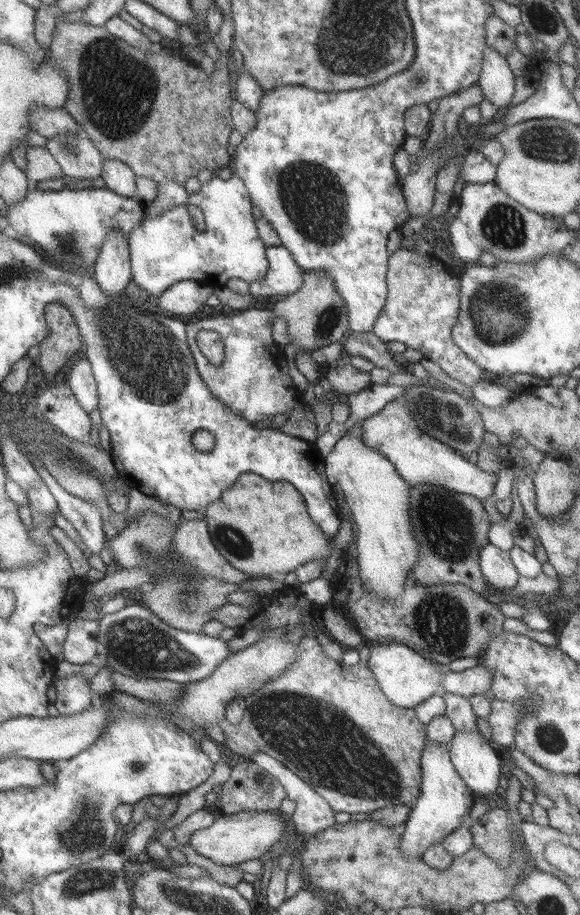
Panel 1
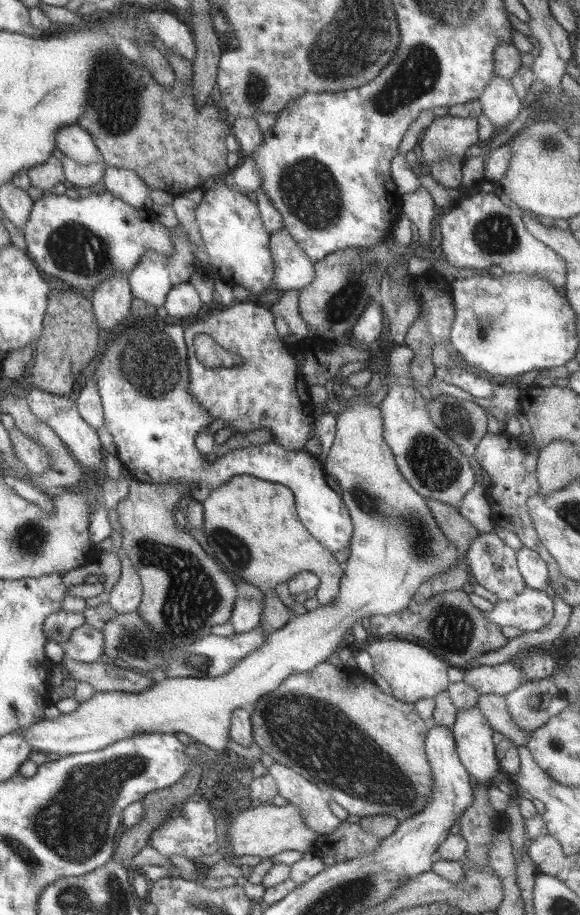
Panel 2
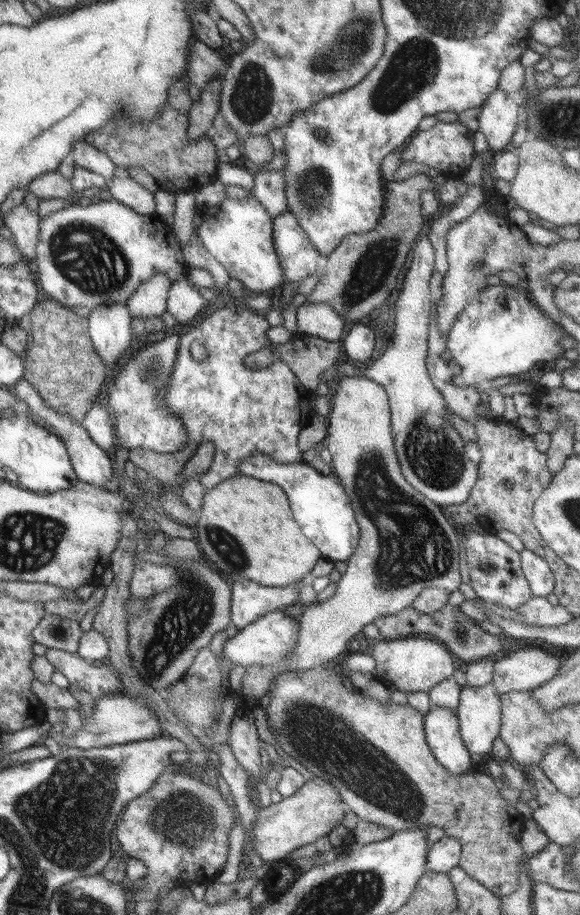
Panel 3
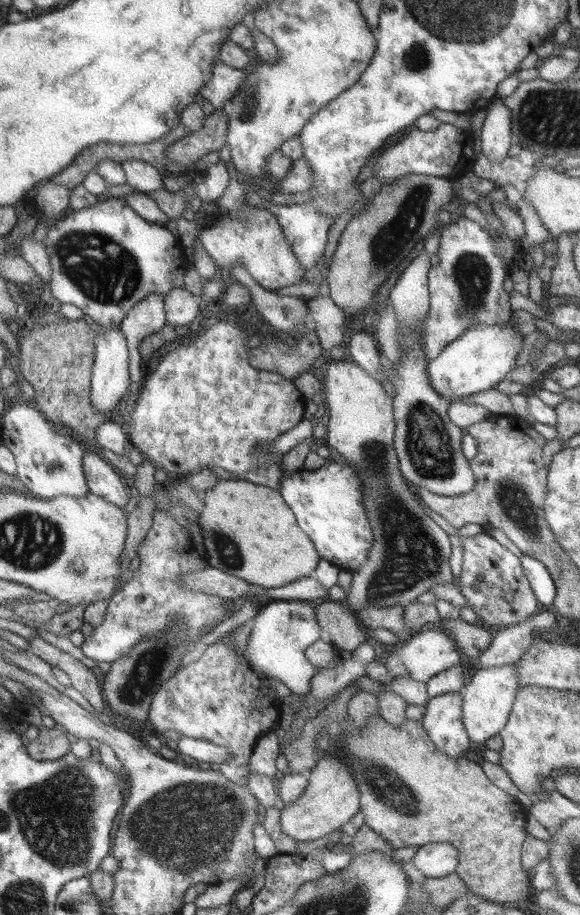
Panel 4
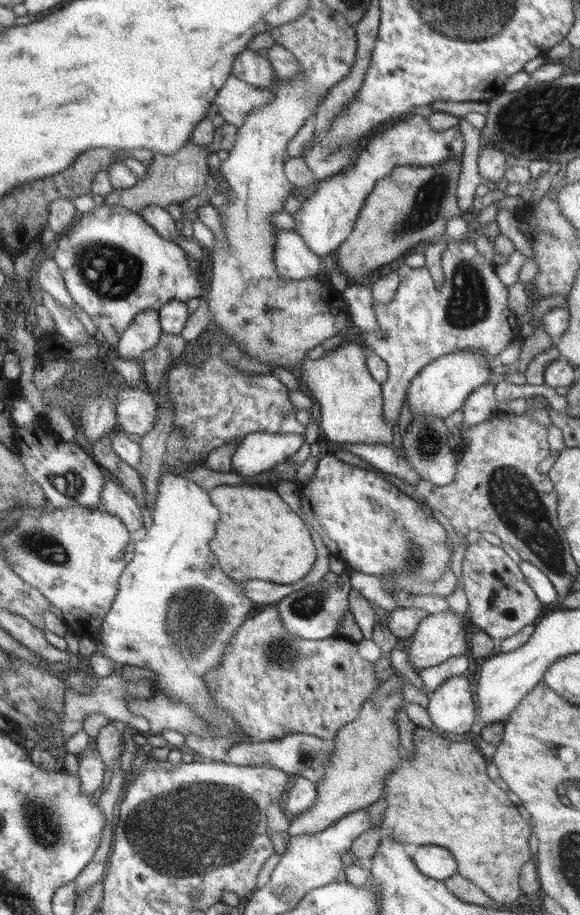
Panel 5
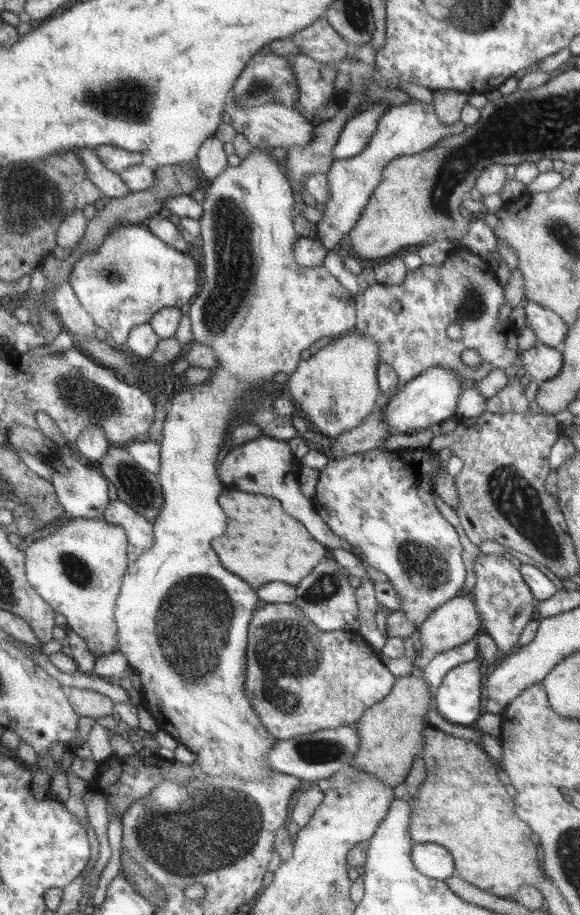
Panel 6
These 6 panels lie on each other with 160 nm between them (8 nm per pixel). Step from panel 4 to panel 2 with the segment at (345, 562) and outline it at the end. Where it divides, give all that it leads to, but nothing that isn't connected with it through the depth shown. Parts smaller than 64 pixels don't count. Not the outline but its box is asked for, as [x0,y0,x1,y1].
[94,324,353,554]

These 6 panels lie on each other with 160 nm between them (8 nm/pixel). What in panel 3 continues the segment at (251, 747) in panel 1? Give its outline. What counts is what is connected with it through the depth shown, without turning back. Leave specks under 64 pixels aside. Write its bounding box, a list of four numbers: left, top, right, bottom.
[265,668,526,897]

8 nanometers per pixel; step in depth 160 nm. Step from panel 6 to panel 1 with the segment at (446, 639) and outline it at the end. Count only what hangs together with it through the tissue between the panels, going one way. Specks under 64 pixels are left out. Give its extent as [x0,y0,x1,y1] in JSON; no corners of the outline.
[367,643,444,708]

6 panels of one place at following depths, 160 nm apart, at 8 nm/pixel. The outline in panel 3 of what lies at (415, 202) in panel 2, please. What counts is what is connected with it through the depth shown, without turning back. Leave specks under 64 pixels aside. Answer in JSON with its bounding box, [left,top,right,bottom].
[362,234,478,506]

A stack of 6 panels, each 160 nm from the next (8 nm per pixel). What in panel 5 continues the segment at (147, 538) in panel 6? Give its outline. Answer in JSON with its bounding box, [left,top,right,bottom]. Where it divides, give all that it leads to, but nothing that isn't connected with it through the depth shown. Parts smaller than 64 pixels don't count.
[100,470,148,533]

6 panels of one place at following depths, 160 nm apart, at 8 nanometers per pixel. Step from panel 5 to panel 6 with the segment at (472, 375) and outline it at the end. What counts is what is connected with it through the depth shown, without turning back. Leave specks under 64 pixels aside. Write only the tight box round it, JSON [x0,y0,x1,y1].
[381,368,462,434]

